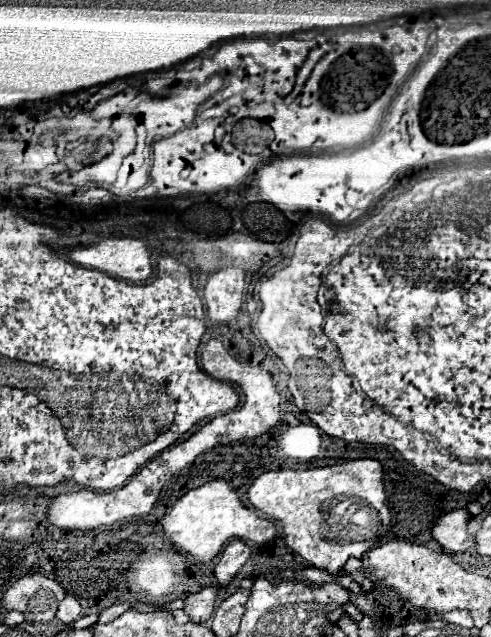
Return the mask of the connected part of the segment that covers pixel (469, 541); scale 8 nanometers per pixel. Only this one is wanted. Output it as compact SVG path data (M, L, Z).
M453 510L443 514L433 526L433 540L449 552L465 552L475 548L475 536L467 532L469 514L467 510Z

